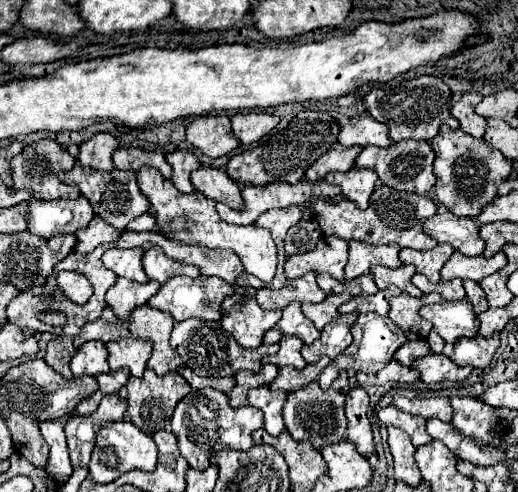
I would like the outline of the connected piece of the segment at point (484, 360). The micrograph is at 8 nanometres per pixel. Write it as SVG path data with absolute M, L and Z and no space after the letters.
M495 332L489 338L475 336L475 338L461 338L453 344L451 360L457 366L473 366L473 368L487 368L491 364L493 354L499 348L499 334Z

